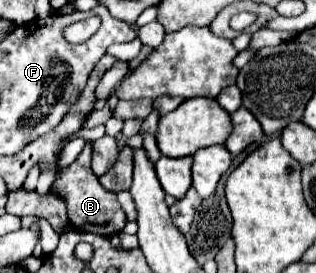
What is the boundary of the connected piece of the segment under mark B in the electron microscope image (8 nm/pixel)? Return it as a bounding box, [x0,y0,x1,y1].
[52,141,126,235]

